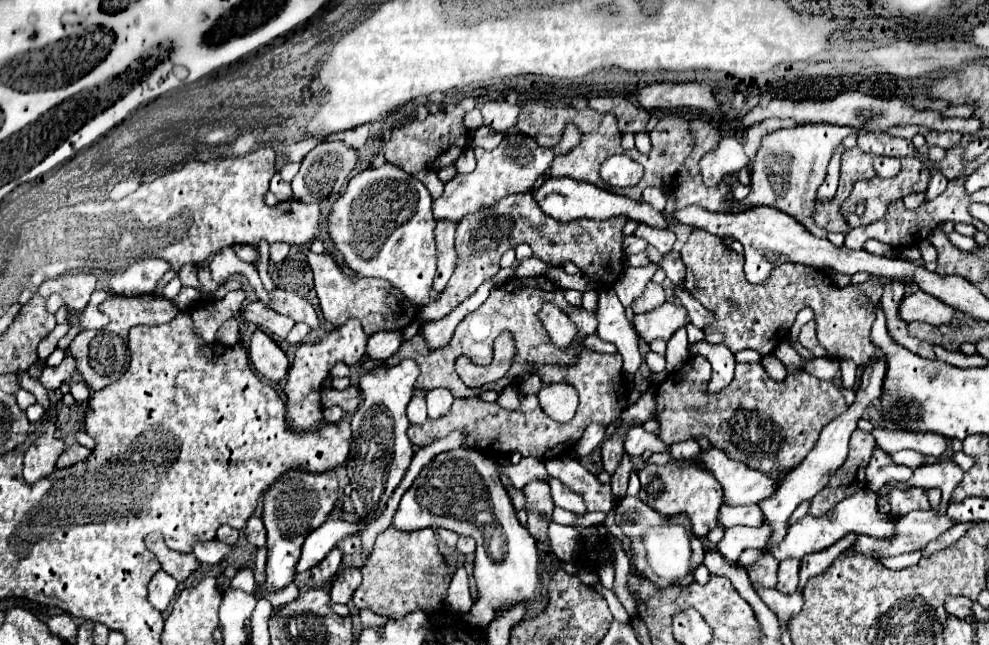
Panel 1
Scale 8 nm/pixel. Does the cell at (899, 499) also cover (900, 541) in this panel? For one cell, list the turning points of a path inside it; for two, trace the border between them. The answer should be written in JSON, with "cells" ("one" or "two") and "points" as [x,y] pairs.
{"cells":"two","points":[[896,519],[902,518],[903,516],[909,514],[909,512],[915,510],[932,509]]}

